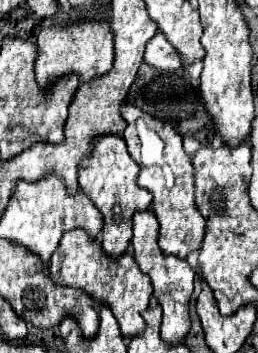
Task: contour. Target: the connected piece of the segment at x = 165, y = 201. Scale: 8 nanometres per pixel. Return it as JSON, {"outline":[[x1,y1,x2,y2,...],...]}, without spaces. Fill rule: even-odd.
{"outline":[[122,106,122,118,128,122,124,130,124,142,128,152,140,166,138,184,152,192,152,210,160,222,158,244,164,254,186,258,188,252,198,250,204,236,204,218,194,202,194,168,190,156,182,148,182,136,154,116,146,116,136,106]]}

